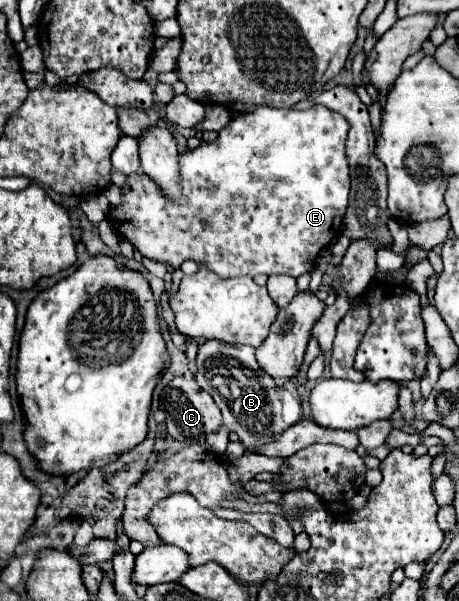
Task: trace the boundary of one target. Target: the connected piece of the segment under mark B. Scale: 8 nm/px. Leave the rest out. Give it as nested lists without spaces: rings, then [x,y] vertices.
[[[205,341],[197,351],[195,365],[195,379],[199,387],[213,397],[223,413],[221,429],[213,433],[213,441],[207,441],[211,453],[221,455],[225,451],[229,431],[235,431],[245,447],[259,447],[269,443],[279,431],[285,431],[303,419],[295,383],[287,381],[285,387],[275,387],[275,381],[257,365],[251,347],[229,345],[223,341]]]

